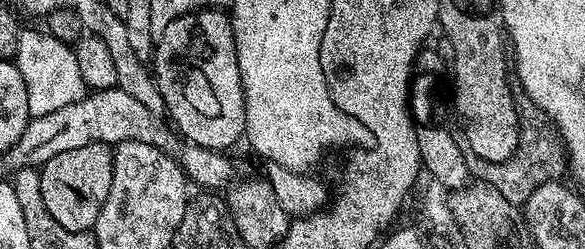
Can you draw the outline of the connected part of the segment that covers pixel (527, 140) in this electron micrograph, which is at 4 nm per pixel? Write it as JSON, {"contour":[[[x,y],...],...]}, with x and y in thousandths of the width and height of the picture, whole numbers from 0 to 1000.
{"contour":[[[908,430],[906,498],[894,494],[889,514],[885,598],[872,639],[850,659],[821,635],[821,618],[797,610],[797,647],[803,671],[805,711],[812,727],[839,739],[862,779],[872,819],[897,823],[899,803],[916,763],[916,747],[930,747],[930,731],[961,723],[971,691],[971,631],[968,582],[961,574],[952,526],[944,522],[944,486],[928,434]]]}

